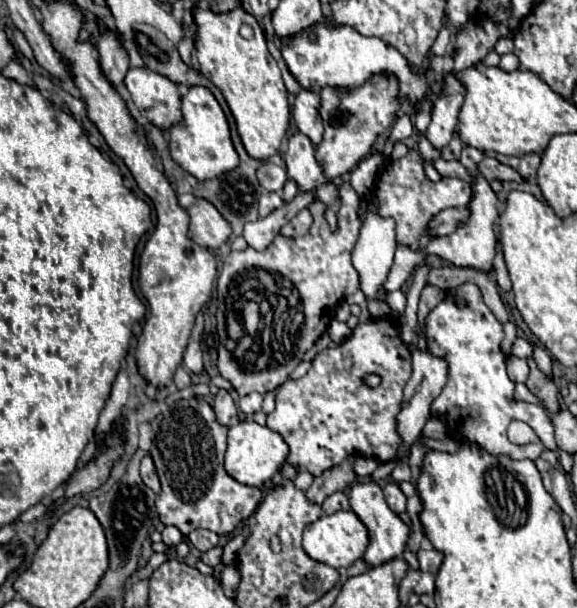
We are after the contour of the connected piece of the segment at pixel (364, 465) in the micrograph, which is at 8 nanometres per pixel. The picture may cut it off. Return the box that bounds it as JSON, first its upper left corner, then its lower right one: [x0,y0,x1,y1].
[354,457,381,476]

